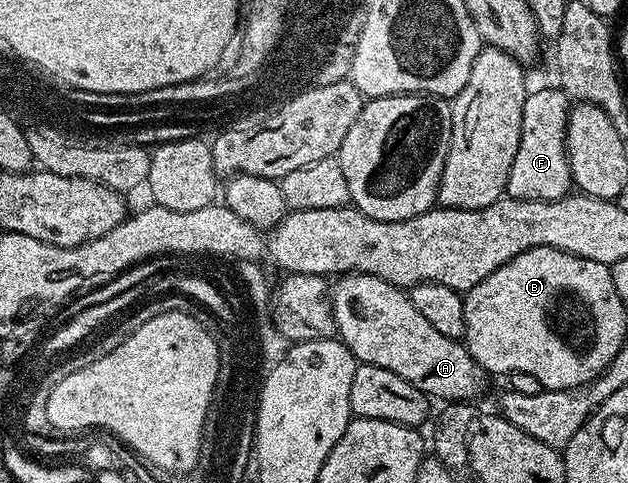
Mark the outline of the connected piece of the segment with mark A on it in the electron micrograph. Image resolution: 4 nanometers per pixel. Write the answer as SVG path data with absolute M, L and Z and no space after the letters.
M345 274L337 277L332 290L332 310L336 320L336 333L344 347L356 357L357 363L378 368L390 368L402 380L414 384L427 394L429 399L445 398L445 403L476 400L484 390L486 371L470 356L467 345L463 341L447 338L414 308L411 297L393 282L382 280L369 274Z

